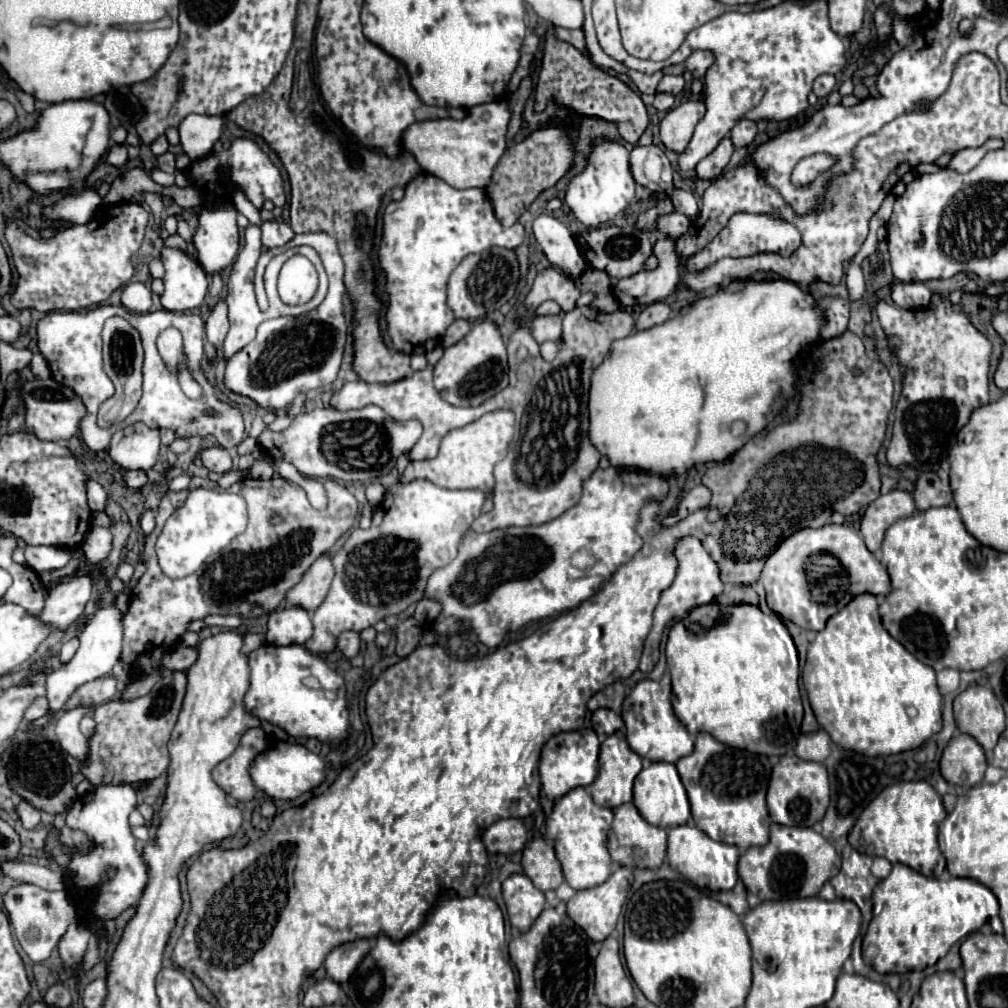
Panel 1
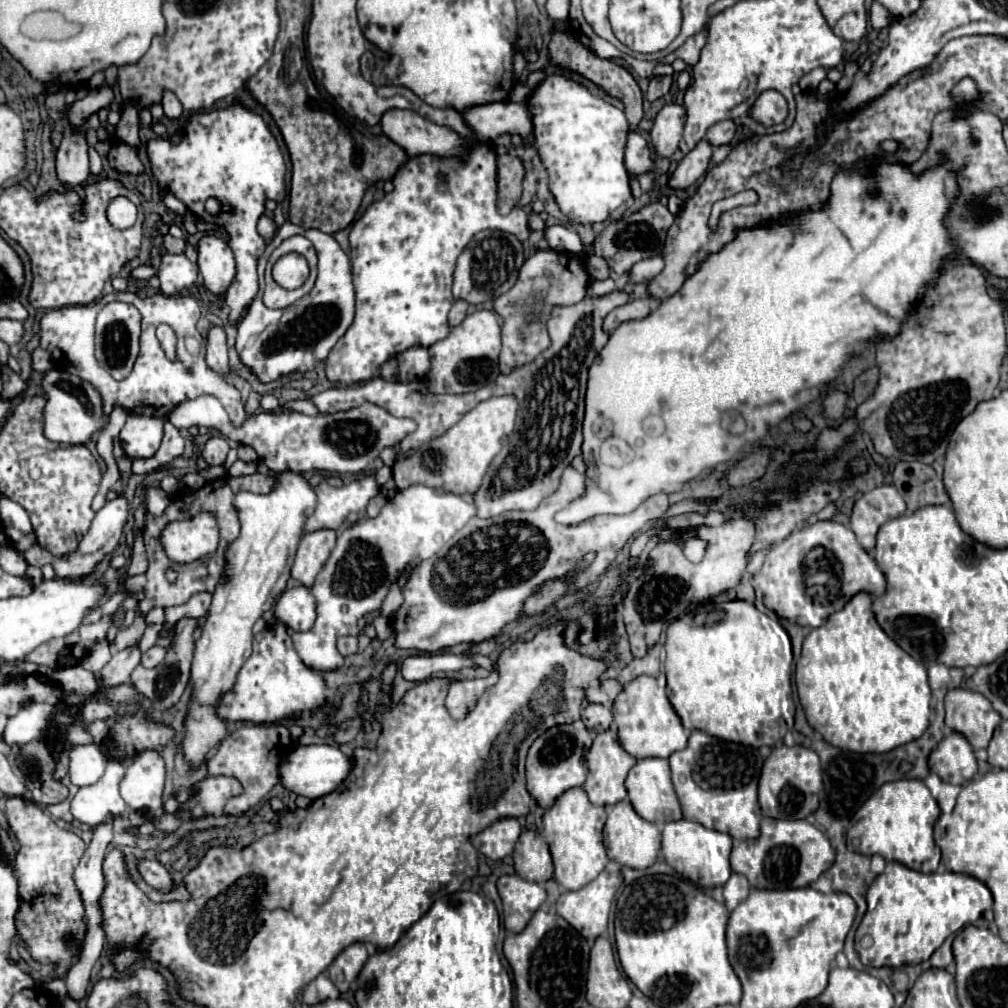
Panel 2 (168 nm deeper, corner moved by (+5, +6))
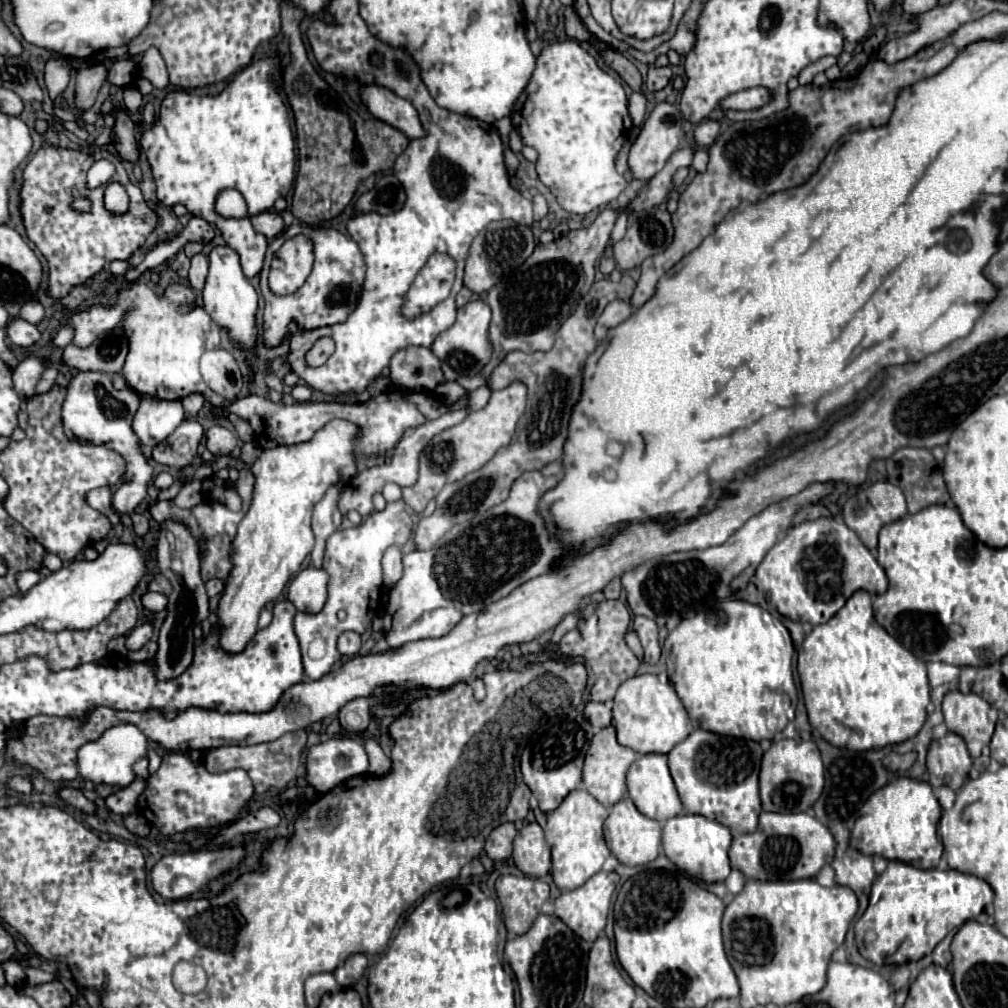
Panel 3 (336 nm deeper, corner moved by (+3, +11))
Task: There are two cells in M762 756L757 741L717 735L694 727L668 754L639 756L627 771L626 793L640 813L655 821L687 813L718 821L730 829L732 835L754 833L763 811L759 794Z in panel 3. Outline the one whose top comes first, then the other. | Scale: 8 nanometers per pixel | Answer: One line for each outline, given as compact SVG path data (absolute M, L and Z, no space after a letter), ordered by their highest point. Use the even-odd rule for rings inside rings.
M694 727L690 735L684 741L677 743L667 754L669 770L684 813L702 815L707 819L718 821L730 829L732 835L754 833L754 829L758 827L760 813L763 811L759 794L762 756L763 751L757 741L717 735L717 733Z
M667 754L642 755L630 765L626 775L627 794L640 813L655 821L666 821L684 813L680 797L668 766Z

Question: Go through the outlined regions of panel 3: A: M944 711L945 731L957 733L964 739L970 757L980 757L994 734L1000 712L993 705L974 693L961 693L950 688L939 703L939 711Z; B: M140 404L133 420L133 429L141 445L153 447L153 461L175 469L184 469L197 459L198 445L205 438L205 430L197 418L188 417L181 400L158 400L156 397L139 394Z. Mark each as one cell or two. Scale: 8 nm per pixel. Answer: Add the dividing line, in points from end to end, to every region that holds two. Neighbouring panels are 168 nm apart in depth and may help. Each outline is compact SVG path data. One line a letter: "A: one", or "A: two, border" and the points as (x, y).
A: one
B: two, border (187, 416), (167, 437), (153, 447)

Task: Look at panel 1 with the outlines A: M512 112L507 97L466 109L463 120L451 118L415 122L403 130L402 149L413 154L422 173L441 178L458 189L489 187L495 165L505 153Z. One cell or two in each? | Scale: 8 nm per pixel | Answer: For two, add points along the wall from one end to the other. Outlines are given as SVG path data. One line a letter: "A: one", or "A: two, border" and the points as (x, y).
A: one

